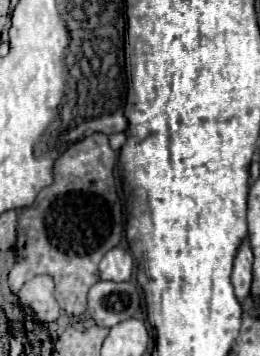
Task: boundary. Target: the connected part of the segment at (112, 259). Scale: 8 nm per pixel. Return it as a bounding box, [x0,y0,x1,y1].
[100,247,134,281]

